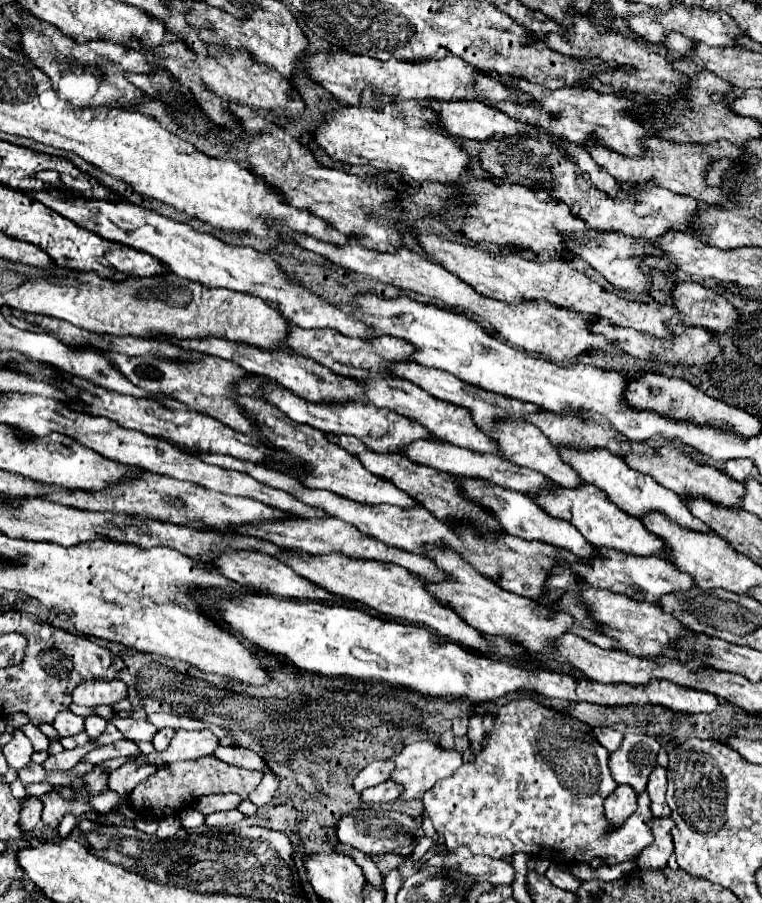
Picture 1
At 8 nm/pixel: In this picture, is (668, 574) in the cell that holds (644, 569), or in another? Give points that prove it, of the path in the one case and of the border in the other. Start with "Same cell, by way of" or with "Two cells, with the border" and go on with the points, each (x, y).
Same cell, by way of (656, 569)

